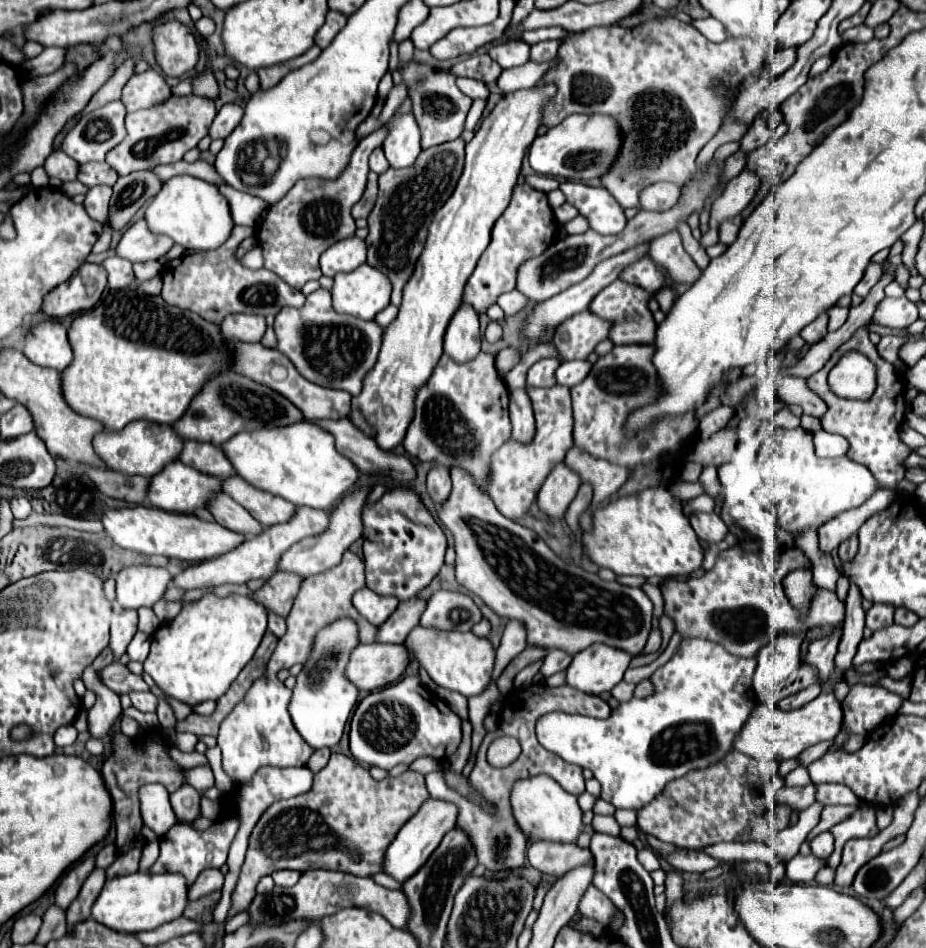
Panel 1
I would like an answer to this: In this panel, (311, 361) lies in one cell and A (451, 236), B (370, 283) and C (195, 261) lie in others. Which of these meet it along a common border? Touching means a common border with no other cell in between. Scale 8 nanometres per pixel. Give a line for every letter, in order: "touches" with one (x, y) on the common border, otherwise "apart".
A: touches (374, 364)
B: touches (344, 313)
C: touches (291, 306)

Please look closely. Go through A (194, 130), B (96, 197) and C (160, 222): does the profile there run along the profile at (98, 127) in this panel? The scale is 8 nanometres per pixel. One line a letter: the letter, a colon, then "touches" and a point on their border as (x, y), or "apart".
A: touches (122, 141)
B: apart
C: apart

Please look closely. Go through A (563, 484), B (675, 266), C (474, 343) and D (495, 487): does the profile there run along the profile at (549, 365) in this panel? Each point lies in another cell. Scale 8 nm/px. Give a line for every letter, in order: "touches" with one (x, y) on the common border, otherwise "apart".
A: apart
B: apart
C: apart
D: touches (541, 387)

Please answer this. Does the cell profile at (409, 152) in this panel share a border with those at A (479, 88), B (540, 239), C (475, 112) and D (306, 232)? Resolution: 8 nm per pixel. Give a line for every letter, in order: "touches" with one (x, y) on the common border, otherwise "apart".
A: apart
B: apart
C: apart
D: touches (385, 134)

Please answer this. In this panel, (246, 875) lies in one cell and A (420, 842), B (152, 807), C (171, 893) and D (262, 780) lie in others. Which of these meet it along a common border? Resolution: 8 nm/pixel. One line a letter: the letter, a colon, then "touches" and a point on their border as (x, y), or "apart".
A: touches (397, 832)
B: apart
C: apart
D: touches (250, 835)

